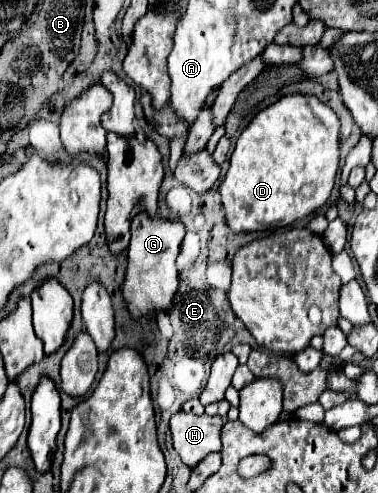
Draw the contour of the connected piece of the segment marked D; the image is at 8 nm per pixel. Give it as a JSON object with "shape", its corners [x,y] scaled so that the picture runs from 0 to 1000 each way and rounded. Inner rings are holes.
{"shape":[[[754,193],[733,209],[685,225],[622,290],[606,347],[579,379],[601,436],[601,456],[622,473],[690,469],[722,456],[770,456],[833,432],[865,412],[897,343],[897,237],[833,193]]]}

